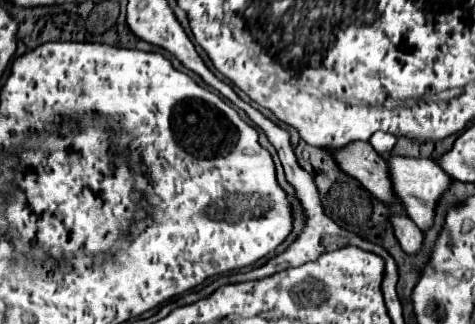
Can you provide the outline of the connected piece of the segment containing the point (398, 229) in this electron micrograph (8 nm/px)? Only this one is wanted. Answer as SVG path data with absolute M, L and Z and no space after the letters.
M393 216L393 228L395 236L403 248L403 252L415 256L423 248L423 232L411 222L407 216Z

